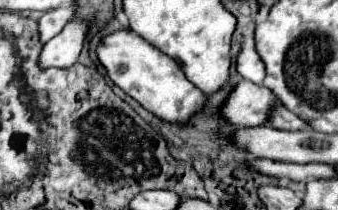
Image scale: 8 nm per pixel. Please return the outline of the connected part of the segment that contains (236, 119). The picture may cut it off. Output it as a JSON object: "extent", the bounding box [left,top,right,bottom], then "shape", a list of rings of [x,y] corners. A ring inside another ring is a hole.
{"extent":[220,80,278,126],"shape":[[[242,80],[220,106],[220,118],[236,126],[266,124],[266,108],[278,100],[266,86]]]}

